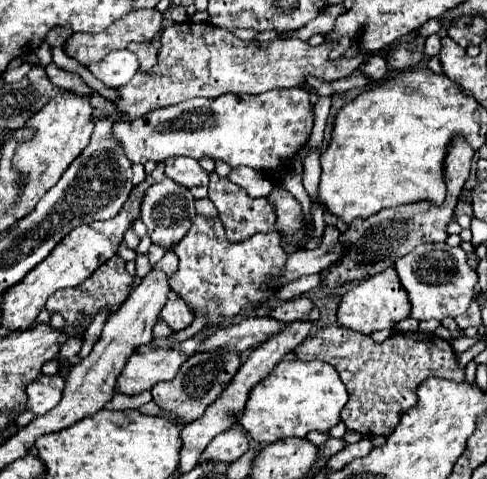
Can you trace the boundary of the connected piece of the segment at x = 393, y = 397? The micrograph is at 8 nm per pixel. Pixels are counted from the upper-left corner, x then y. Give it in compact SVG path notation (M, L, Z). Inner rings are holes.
M323 325L323 327L313 329L309 333L309 337L301 345L295 347L293 353L295 353L295 359L301 359L301 361L311 361L311 359L327 361L339 371L341 381L345 383L347 393L349 393L349 401L343 407L341 421L345 423L345 427L349 431L355 431L361 435L389 435L395 429L395 425L399 423L401 413L411 409L411 405L415 403L415 397L417 397L415 389L427 377L441 377L441 379L451 379L457 383L465 381L465 371L457 363L457 355L453 353L453 347L445 339L431 335L431 333L421 333L421 331L419 333L411 333L411 331L393 333L383 343L377 343L369 335L361 335L361 333L355 333L345 327Z

